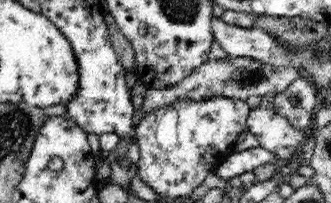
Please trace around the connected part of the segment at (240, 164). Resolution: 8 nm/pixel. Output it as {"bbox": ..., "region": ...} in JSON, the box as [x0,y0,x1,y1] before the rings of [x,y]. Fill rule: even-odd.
{"bbox":[215,146,276,179],"region":[[[259,146],[243,150],[243,152],[230,152],[230,155],[216,168],[215,174],[219,178],[230,179],[251,172],[261,166],[275,162],[276,154]]]}

